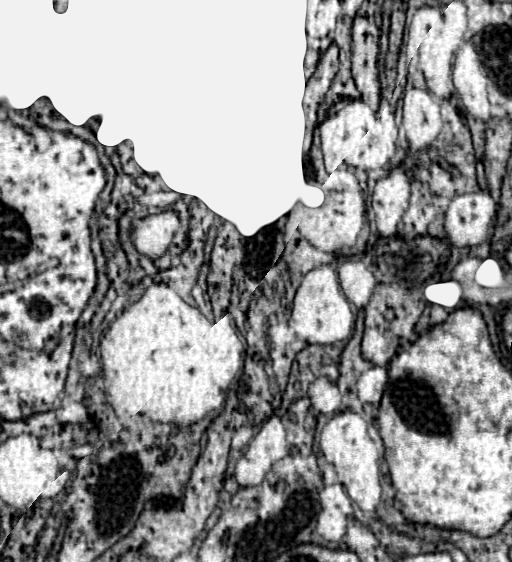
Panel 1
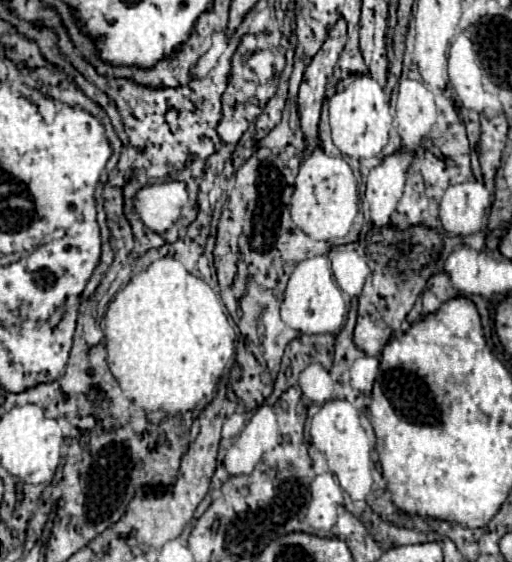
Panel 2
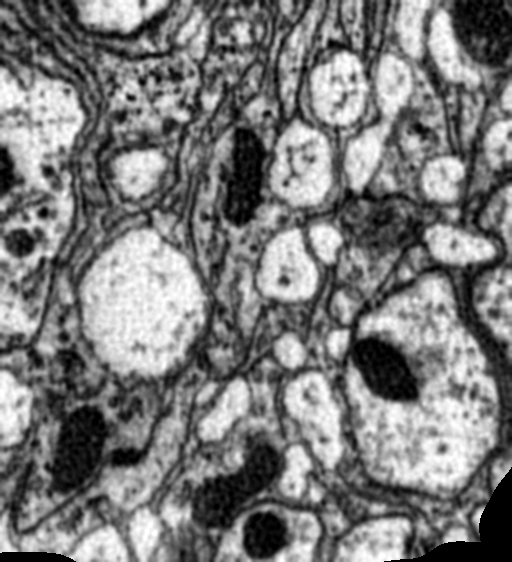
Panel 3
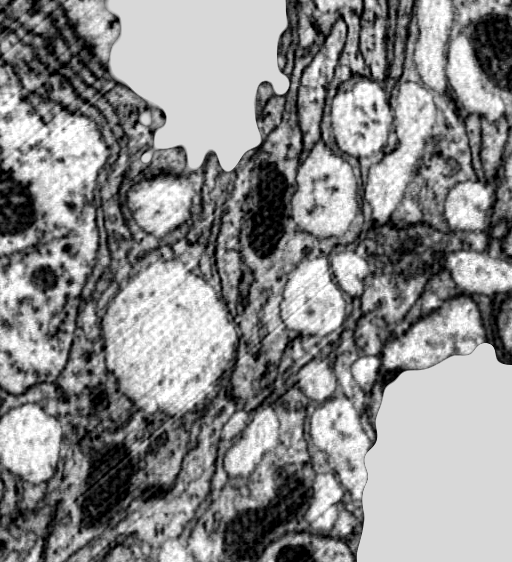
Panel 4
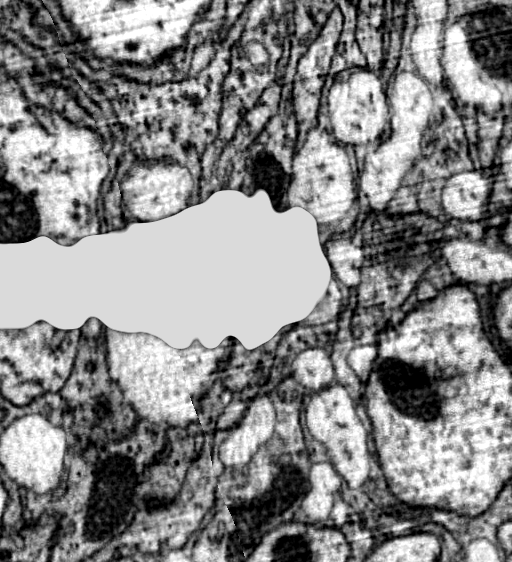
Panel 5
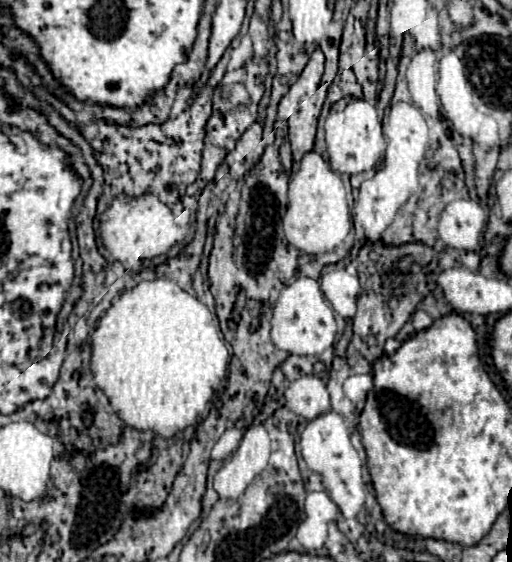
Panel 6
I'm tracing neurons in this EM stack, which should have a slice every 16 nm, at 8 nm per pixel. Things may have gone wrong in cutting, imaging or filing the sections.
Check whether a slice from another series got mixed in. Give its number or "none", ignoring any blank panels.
none

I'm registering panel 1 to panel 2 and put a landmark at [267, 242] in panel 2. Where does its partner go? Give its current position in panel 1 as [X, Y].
[261, 269]

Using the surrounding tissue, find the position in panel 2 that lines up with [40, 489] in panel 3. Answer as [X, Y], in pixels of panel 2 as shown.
[69, 524]

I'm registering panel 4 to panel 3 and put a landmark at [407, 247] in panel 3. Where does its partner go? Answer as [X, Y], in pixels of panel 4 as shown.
[432, 275]

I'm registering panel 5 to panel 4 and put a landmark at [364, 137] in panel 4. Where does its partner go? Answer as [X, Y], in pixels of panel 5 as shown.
[360, 127]

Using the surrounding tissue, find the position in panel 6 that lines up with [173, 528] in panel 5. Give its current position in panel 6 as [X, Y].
[159, 536]

